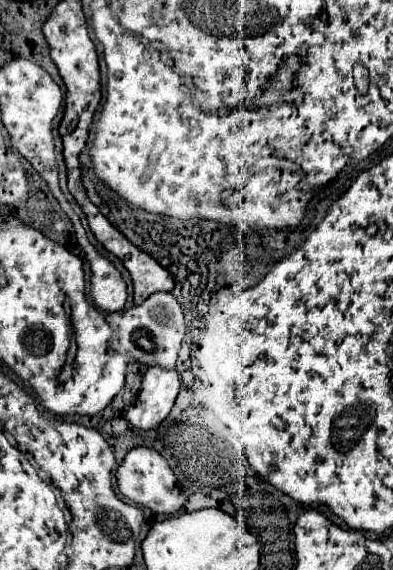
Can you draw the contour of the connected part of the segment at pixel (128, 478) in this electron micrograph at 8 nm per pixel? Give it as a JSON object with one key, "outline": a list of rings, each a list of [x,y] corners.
{"outline":[[[138,446],[138,448],[132,448],[124,462],[120,464],[118,472],[116,472],[116,482],[118,482],[118,490],[134,504],[140,504],[144,508],[150,508],[152,512],[156,514],[174,514],[178,512],[184,502],[186,502],[186,496],[184,492],[178,488],[178,482],[176,482],[176,476],[172,472],[172,468],[168,466],[166,458],[162,458],[156,450],[150,450],[150,448],[144,448],[144,446]]]}

